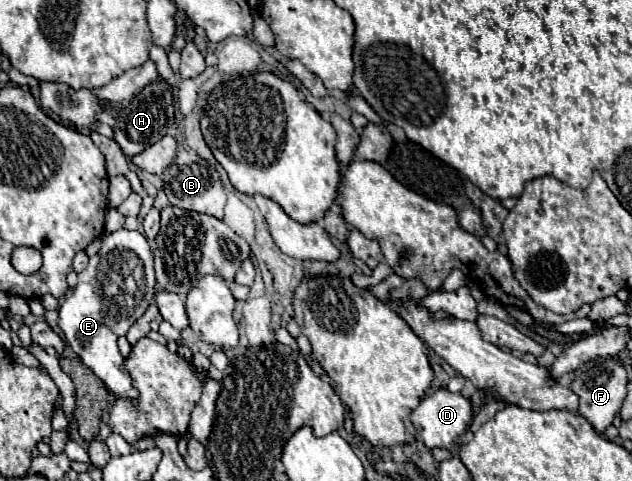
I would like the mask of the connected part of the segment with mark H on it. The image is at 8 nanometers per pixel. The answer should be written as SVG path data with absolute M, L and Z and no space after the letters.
M160 77L158 81L146 85L138 95L134 95L134 99L118 107L114 123L114 141L120 145L124 155L128 157L138 155L152 143L160 141L164 135L168 135L170 127L174 125L174 111L176 111L176 101L172 95L172 87Z

